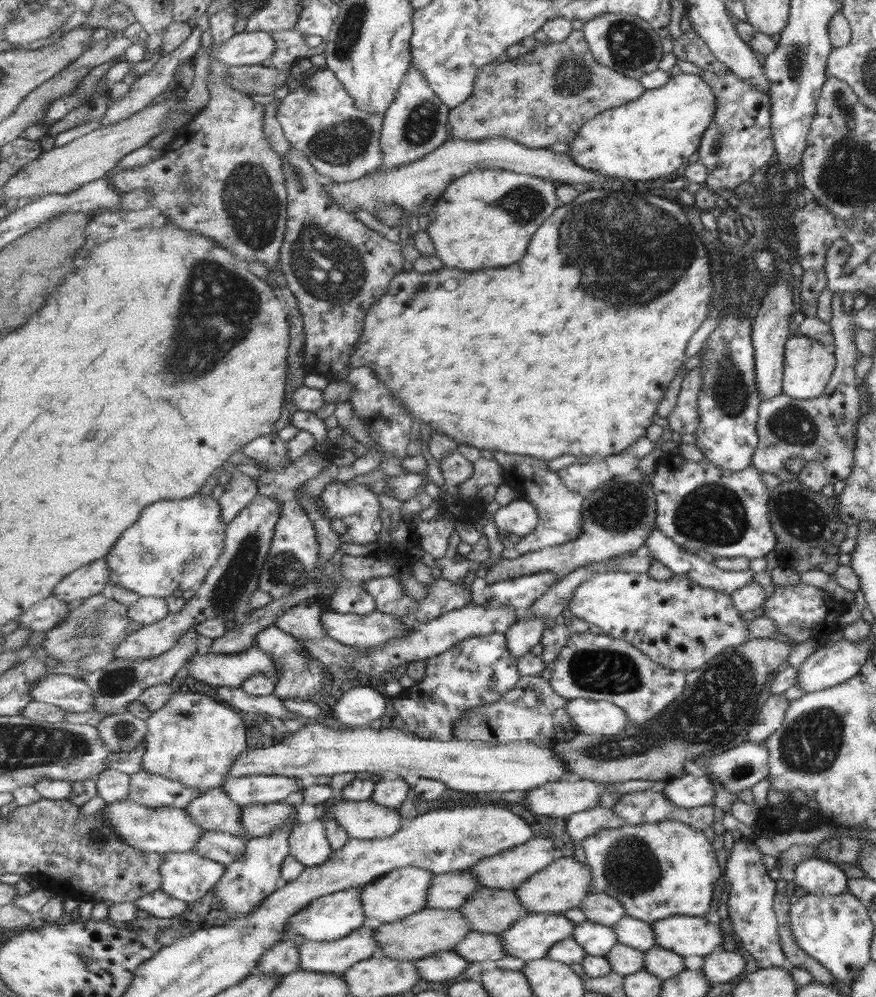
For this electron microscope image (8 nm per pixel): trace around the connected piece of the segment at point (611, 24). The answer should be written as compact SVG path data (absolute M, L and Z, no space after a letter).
M605 14L584 24L584 34L590 44L590 50L599 64L633 79L643 79L650 73L660 70L666 56L664 38L658 30L639 16L633 14Z

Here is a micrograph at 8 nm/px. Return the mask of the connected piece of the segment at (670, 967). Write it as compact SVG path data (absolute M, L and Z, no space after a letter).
M659 945L645 951L646 970L667 980L678 976L685 969L685 957Z

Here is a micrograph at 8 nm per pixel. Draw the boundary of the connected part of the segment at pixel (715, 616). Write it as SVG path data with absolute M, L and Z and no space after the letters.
M637 572L598 573L591 580L583 582L568 606L571 614L596 625L607 636L625 640L655 662L684 673L707 665L711 658L717 657L727 649L743 645L752 640L748 620L743 620L739 610L731 602L727 593L715 591L711 587L699 586L687 574L679 574L671 579L659 580Z

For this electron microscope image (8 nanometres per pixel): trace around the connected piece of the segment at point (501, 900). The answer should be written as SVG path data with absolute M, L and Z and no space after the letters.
M487 886L473 892L459 911L463 911L463 915L471 921L473 931L489 934L502 934L512 928L519 918L529 915L514 890Z

